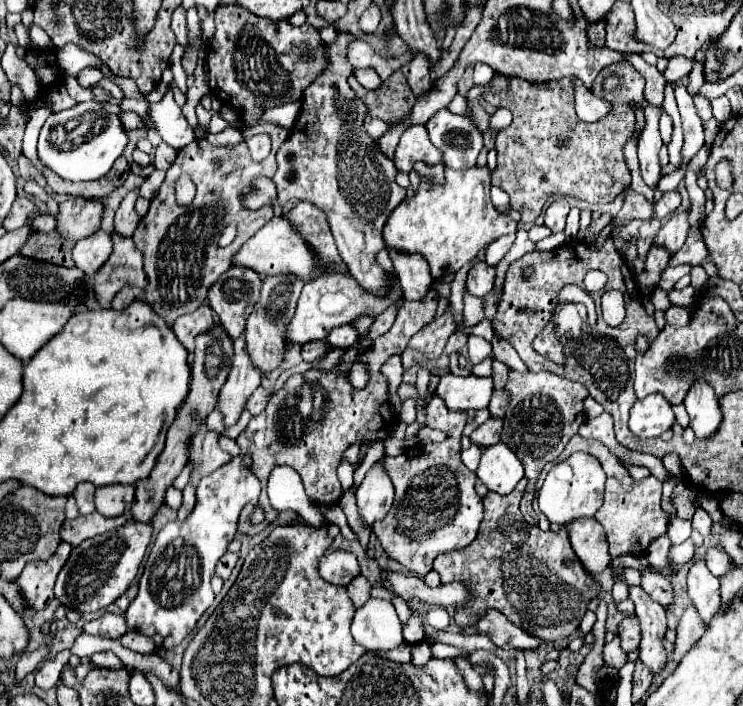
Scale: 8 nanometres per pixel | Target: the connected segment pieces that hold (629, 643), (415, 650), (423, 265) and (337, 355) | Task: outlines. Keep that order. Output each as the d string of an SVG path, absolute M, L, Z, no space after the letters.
M636 616L624 618L620 622L618 636L620 636L620 646L626 654L632 650L638 650L638 646L640 646L640 624L638 624Z
M425 641L413 644L411 648L411 663L415 666L424 666L432 658L430 647Z
M388 252L394 270L400 278L404 300L422 300L432 286L428 262L420 254L408 256L406 252Z
M334 348L316 368L322 372L329 372L339 362L345 352L345 349Z

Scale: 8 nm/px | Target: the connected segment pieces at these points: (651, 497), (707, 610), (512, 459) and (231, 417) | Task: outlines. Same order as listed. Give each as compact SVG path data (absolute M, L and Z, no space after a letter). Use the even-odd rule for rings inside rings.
M652 474L640 480L632 492L624 492L616 480L606 482L604 504L596 512L596 520L600 520L600 524L606 530L610 556L622 556L622 554L638 556L646 550L646 546L654 538L666 532L668 520L660 508L660 496L662 496L662 482ZM640 508L646 508L646 510L640 510Z
M694 562L688 572L688 596L696 610L700 612L700 620L704 626L712 622L712 616L720 612L720 578L708 572L704 562Z
M498 442L482 452L476 476L486 484L488 490L510 494L524 478L524 468L512 450L504 442Z
M244 334L234 340L236 342L236 358L232 364L232 372L226 380L226 384L220 390L218 410L224 418L224 426L232 426L242 416L248 396L260 386L260 372L252 368L252 362L248 360L248 354L244 352Z

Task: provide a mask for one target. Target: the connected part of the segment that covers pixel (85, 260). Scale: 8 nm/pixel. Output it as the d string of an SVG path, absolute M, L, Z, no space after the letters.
M102 230L94 232L84 240L78 240L72 248L72 258L76 266L88 276L92 276L108 260L110 254L112 254L112 238Z

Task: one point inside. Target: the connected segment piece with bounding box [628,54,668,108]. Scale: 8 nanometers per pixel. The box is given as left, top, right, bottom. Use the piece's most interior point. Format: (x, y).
(655, 80)

